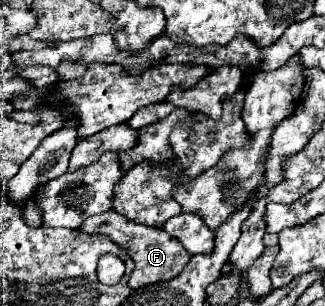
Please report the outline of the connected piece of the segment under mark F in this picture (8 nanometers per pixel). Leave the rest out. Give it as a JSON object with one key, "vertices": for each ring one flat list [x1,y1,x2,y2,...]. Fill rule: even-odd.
{"vertices":[[112,210,104,212,104,214,90,216,88,220,84,220,80,230,86,234,108,236,114,244,118,244,120,248,124,248,128,252,128,256,134,260,134,270,128,280,128,286,132,290,160,282,160,280,168,280,172,276,178,276,184,270,184,264,188,264,188,260,192,256,190,252,184,250,184,246,176,238,168,236,162,228,148,228,144,224,132,224,132,222,124,220,124,216,120,216,118,212,112,212]]}

